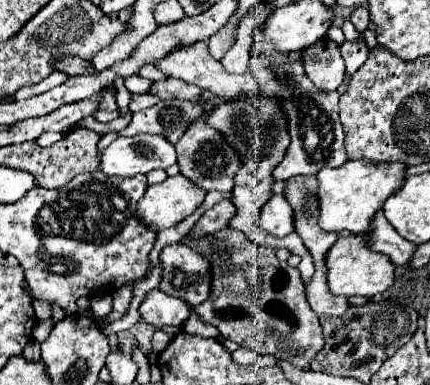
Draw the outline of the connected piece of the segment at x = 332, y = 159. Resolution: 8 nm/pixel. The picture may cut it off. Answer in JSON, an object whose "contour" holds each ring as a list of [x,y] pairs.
{"contour":[[[256,42],[250,54],[250,70],[260,90],[272,100],[278,100],[286,112],[292,140],[284,160],[274,168],[272,178],[288,180],[296,174],[318,174],[324,166],[342,166],[348,156],[344,150],[344,132],[338,122],[338,92],[320,92],[306,76],[302,60],[290,60],[288,52],[280,52],[272,42]]]}

